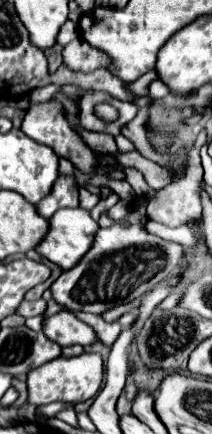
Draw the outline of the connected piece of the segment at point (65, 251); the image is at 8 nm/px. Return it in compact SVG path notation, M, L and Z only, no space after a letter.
M82 207L60 209L50 219L48 237L44 237L36 249L66 271L84 257L98 229L100 225L92 219L90 211Z

